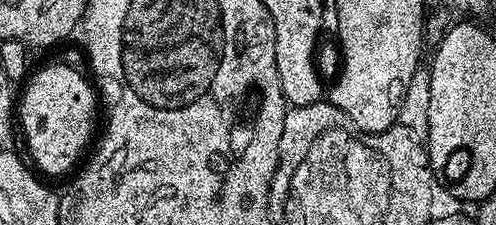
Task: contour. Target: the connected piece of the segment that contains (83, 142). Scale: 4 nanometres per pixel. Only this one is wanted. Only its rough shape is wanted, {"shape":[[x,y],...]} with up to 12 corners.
{"shape":[[47,65],[17,121],[40,174],[70,174],[92,144],[96,90]]}

